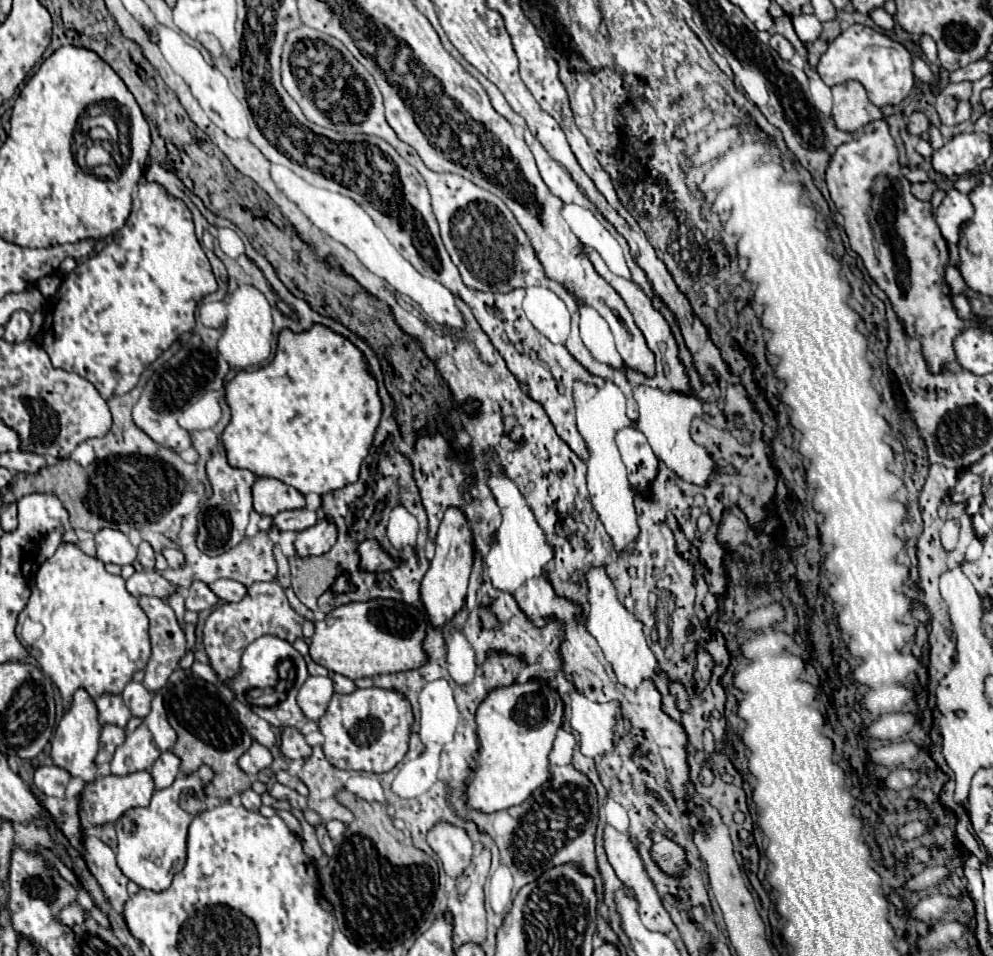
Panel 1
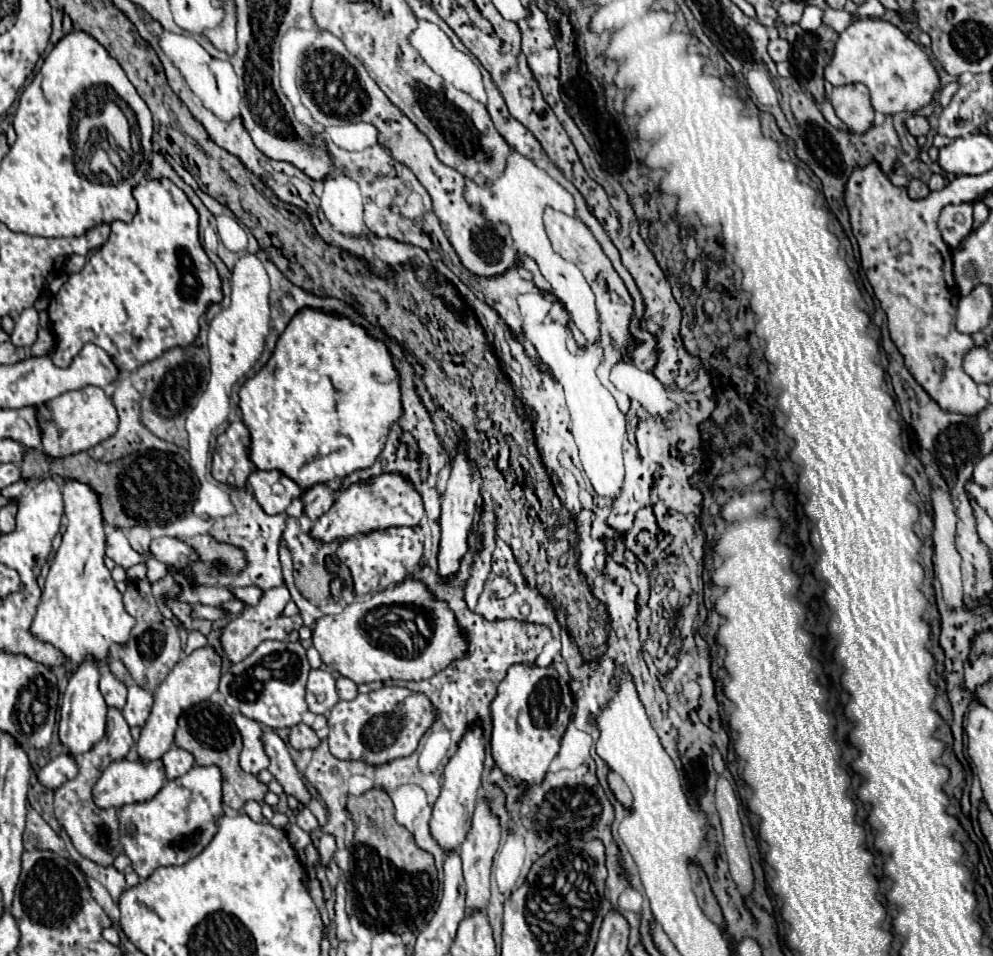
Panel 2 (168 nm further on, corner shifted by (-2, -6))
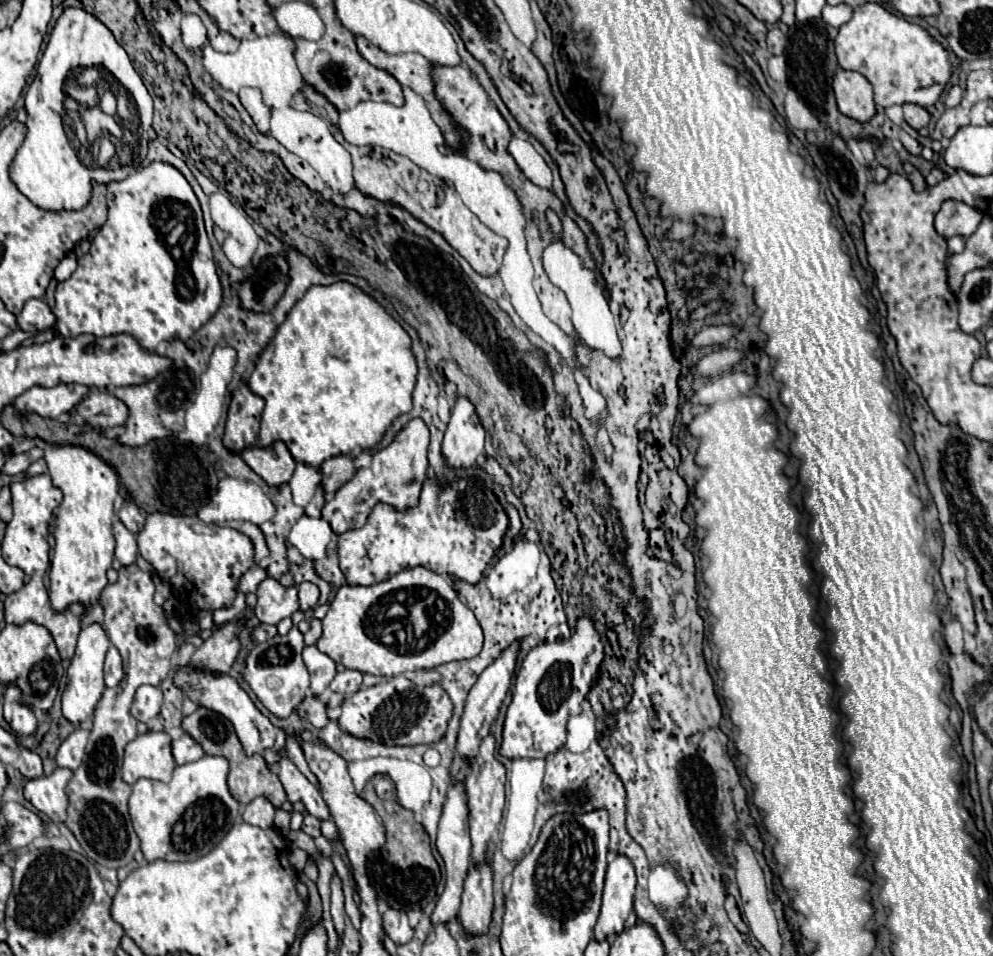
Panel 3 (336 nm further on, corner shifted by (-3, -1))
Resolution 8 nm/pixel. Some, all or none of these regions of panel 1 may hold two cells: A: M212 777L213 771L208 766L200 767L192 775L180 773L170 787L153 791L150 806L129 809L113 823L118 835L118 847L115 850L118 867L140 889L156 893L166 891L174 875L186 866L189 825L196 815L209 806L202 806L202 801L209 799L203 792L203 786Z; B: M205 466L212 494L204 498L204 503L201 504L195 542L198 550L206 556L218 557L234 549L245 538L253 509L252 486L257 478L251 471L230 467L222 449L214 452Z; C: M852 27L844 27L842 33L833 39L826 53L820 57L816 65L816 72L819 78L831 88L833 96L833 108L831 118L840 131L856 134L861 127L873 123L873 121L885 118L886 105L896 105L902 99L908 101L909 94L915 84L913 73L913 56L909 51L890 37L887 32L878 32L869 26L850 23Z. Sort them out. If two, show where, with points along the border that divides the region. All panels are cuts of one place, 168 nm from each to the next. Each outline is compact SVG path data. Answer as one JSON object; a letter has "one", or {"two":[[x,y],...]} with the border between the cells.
{"A":"one","B":"one","C":{"two":[[831,88],[850,79],[857,80],[864,87],[867,98],[884,109]]}}

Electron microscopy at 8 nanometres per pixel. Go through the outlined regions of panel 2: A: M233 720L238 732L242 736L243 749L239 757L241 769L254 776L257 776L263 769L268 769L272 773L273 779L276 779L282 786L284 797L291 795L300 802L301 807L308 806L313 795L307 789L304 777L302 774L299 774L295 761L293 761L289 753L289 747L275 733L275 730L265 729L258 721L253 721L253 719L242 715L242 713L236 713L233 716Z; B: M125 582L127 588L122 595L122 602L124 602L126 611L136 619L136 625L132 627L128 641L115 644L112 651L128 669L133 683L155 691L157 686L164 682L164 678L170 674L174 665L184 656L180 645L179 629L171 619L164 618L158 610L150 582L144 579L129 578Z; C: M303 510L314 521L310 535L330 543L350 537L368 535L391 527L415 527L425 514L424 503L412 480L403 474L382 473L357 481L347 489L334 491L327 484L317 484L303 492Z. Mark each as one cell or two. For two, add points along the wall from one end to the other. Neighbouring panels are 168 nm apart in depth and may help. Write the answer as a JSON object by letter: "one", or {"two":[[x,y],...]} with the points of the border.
{"A":{"two":[[264,728],[261,739],[269,760],[267,768]]},"B":"one","C":{"two":[[336,492],[329,509],[314,521]]}}

